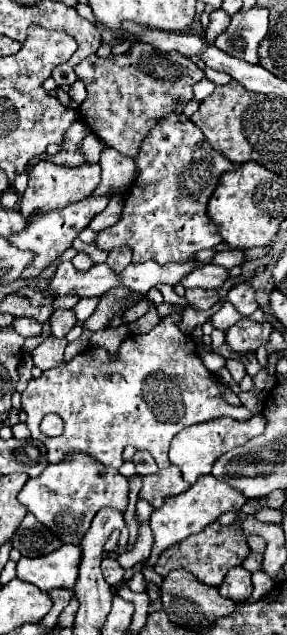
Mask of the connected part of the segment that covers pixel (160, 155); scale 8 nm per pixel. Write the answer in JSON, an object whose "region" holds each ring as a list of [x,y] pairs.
{"region":[[[169,115],[157,119],[155,127],[145,135],[141,141],[141,149],[135,157],[137,165],[137,179],[127,195],[127,203],[123,209],[121,219],[103,231],[97,233],[95,247],[101,251],[113,251],[113,249],[123,249],[129,247],[133,251],[133,263],[143,263],[143,261],[157,261],[159,265],[167,263],[189,263],[195,261],[195,255],[203,249],[211,249],[221,243],[221,237],[217,233],[215,223],[207,217],[207,201],[219,181],[219,177],[235,167],[227,157],[223,157],[219,151],[215,151],[203,131],[187,117],[187,115]]]}

